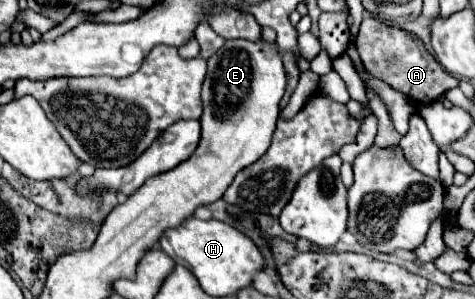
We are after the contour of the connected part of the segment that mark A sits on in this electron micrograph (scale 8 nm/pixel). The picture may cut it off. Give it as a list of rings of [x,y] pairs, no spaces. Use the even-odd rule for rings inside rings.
[[[373,16],[363,18],[359,34],[355,38],[355,48],[369,74],[387,82],[391,88],[403,92],[415,106],[435,102],[439,94],[445,94],[459,82],[445,68],[441,68],[441,64],[437,64],[437,60],[425,50],[423,42],[415,34],[409,34],[395,26],[387,26],[385,22]]]

